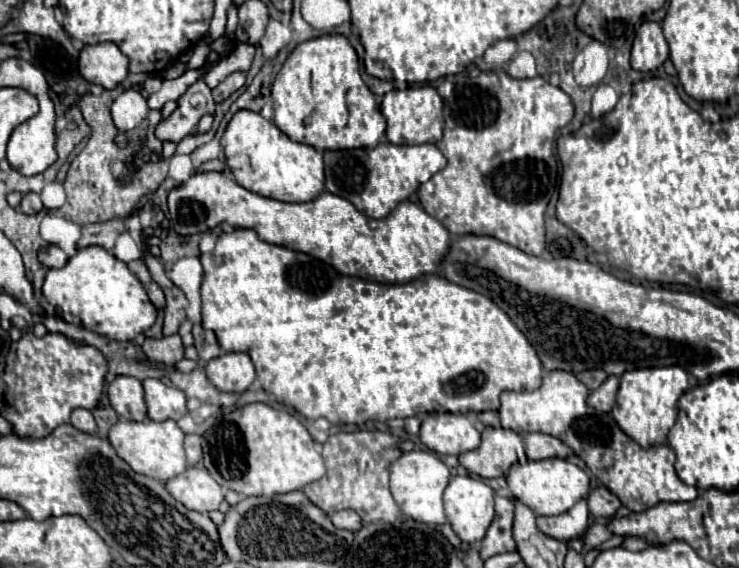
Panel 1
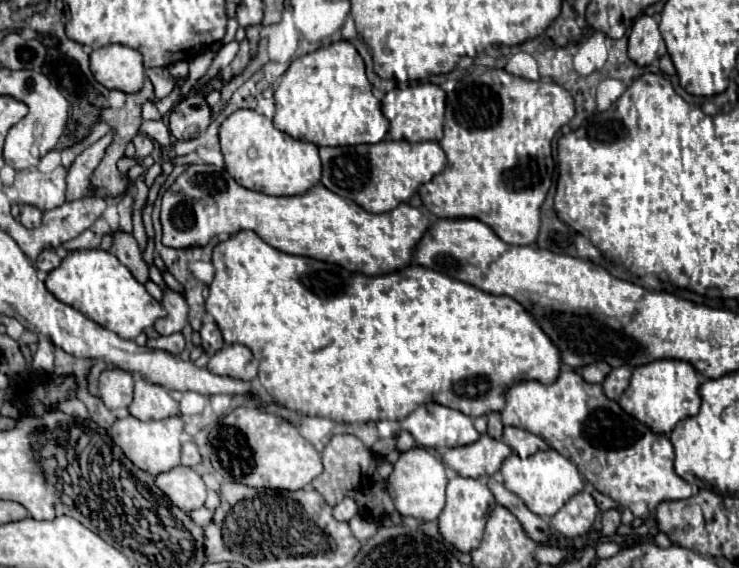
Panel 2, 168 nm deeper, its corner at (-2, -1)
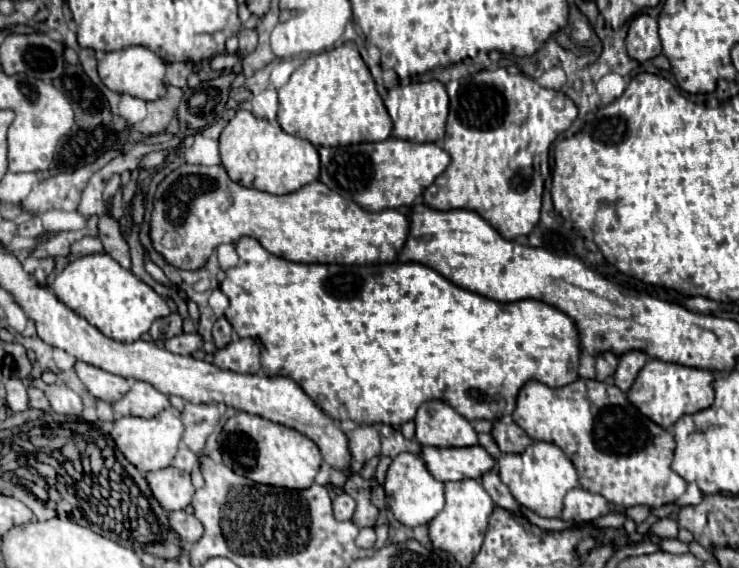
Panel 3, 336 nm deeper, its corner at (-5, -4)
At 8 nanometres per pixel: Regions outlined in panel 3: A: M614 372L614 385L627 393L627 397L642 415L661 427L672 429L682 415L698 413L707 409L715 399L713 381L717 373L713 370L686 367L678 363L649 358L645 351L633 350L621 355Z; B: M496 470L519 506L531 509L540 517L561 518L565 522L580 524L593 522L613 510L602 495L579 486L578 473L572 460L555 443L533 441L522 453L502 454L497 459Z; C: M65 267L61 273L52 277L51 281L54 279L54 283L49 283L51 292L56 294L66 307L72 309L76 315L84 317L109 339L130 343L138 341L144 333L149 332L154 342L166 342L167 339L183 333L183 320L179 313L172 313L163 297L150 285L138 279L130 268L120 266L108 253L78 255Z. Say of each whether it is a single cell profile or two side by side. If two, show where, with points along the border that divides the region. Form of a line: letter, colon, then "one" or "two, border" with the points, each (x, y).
A: two, border (648, 357), (639, 369), (627, 392)
B: two, border (578, 486), (574, 486), (563, 498), (561, 517)
C: two, border (171, 312), (166, 316), (158, 318), (149, 327), (149, 331)

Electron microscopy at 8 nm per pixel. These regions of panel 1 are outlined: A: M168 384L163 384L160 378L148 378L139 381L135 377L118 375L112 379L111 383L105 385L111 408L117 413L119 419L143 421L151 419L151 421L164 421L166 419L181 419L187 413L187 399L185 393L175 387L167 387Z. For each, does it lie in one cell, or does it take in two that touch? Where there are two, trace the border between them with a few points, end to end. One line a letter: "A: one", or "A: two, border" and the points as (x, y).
A: two, border (142, 382), (145, 414), (147, 417)

